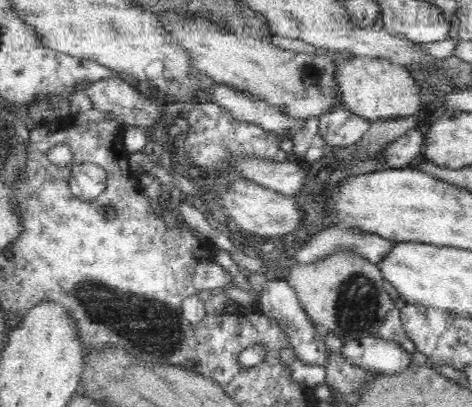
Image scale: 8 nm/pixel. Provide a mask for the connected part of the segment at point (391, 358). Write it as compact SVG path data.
M376 335L345 341L344 355L366 369L374 369L386 375L404 372L412 365L412 353L396 342Z

